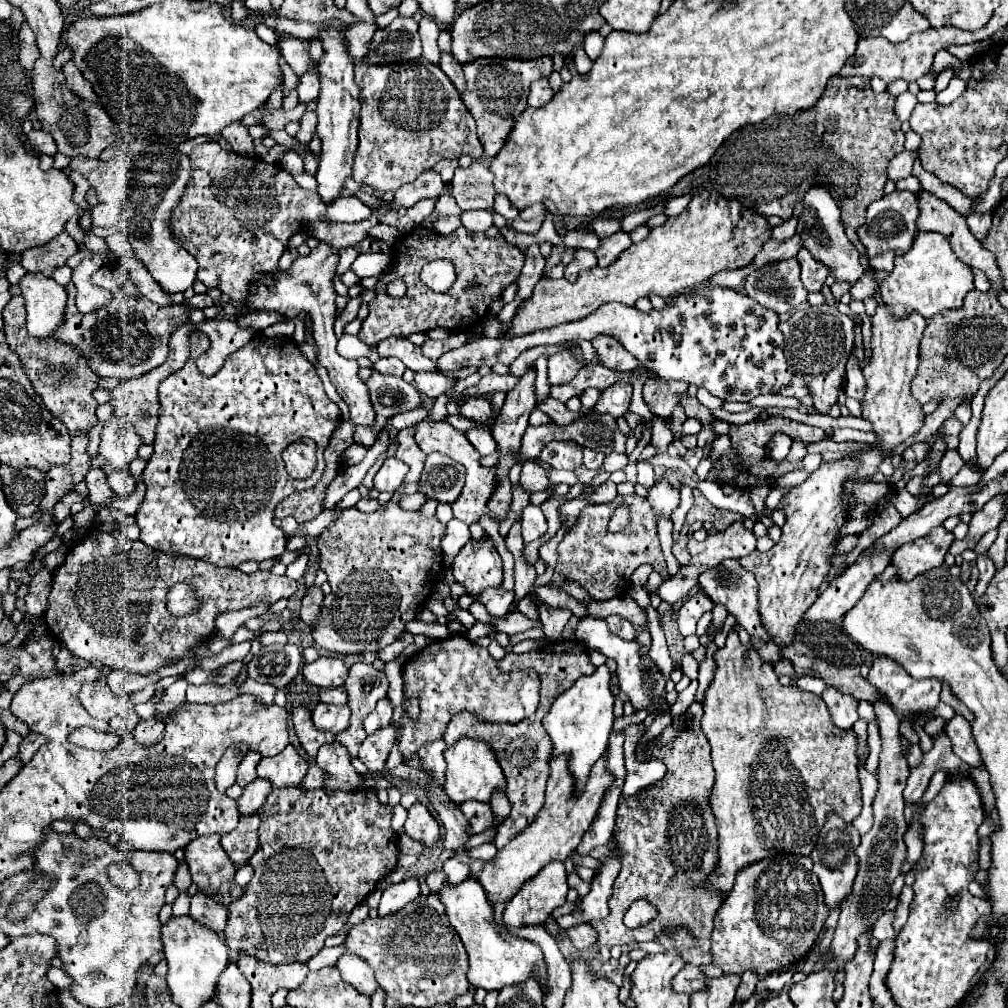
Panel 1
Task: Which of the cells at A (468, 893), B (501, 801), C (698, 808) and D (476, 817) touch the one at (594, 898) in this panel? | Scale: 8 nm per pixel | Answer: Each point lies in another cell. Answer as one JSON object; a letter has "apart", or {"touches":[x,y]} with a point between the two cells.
{"A":"apart","B":"apart","C":{"touches":[611,887]},"D":"apart"}

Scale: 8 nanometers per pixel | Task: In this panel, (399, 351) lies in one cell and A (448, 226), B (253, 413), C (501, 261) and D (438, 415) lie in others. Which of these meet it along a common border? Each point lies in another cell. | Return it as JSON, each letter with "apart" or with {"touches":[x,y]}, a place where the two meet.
{"A":"apart","B":"apart","C":{"touches":[390,338]},"D":"apart"}

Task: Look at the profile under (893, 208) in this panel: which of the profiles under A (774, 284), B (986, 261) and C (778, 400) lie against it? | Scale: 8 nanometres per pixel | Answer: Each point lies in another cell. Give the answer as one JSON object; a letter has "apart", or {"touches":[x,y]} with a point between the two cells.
{"A":"apart","B":{"touches":[918,211]},"C":"apart"}

